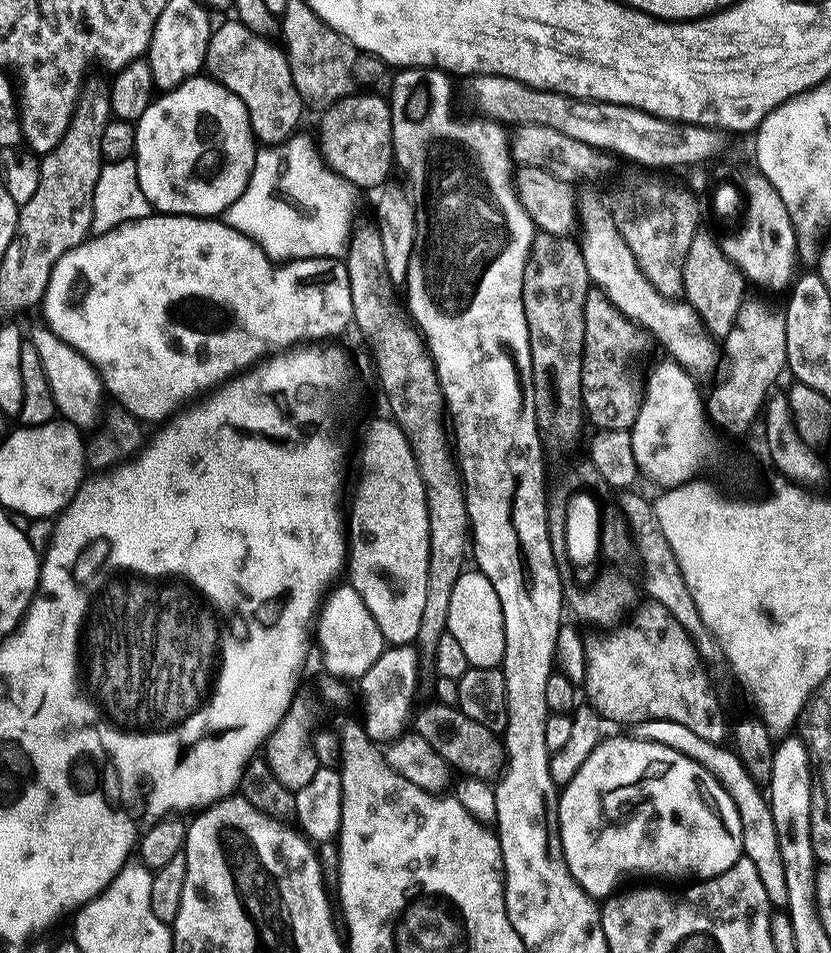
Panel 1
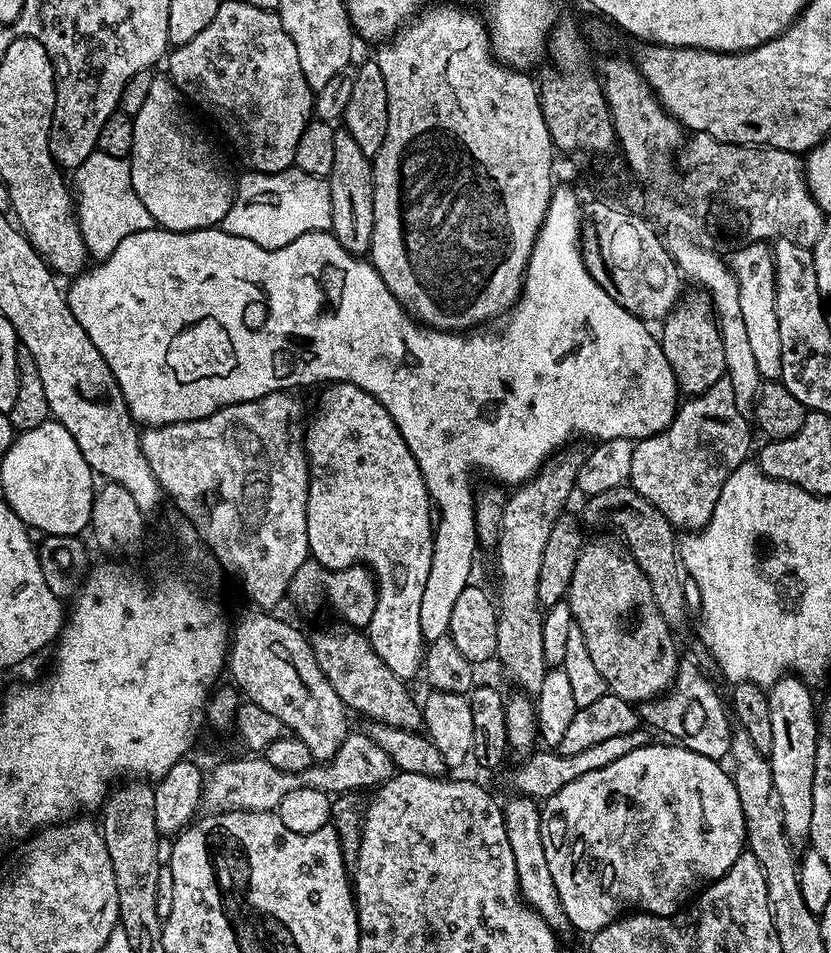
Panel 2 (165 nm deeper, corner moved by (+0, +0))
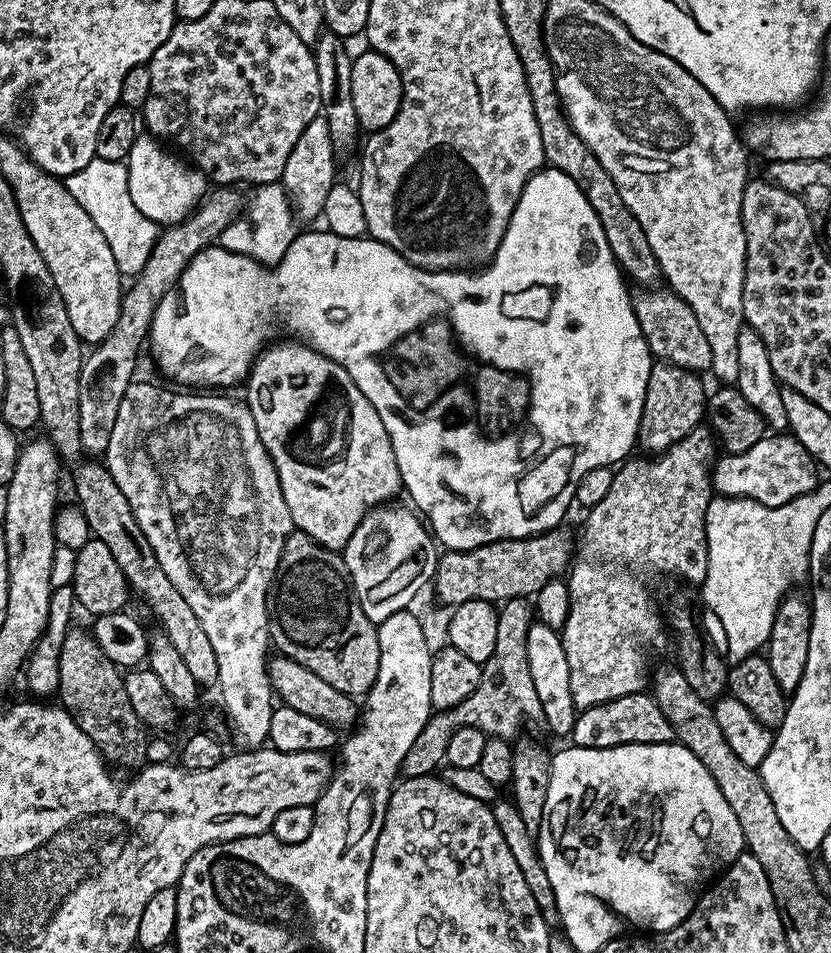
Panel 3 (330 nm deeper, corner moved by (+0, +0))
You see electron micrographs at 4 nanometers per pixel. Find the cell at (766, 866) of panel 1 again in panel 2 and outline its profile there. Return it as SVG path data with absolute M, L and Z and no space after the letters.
M637 730L630 734L618 734L618 738L606 738L606 742L598 742L597 745L589 746L587 750L582 750L578 754L561 756L555 750L533 751L524 758L526 760L514 772L509 774L508 784L513 788L513 793L527 796L529 800L543 802L549 800L551 796L556 796L558 790L562 790L562 786L570 786L570 782L582 778L582 774L602 770L602 766L610 766L610 762L626 758L626 754L645 747L649 740L650 737L644 733L644 730Z

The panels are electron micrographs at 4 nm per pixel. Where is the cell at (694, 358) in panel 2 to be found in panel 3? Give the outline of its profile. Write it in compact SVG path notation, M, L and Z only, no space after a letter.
M663 362L653 363L650 370L650 382L646 382L646 402L642 406L642 422L640 423L640 434L638 437L639 447L645 448L645 453L659 454L665 452L674 442L682 442L686 434L690 434L695 428L701 427L706 416L706 391L704 384L697 373L679 368L673 364Z

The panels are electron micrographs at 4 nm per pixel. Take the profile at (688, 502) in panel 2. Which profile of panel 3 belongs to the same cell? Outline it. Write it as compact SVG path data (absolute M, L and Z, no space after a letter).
M701 426L695 428L690 434L686 434L686 438L682 438L682 442L674 442L674 446L670 446L665 452L659 453L655 458L644 458L648 460L635 460L635 458L629 458L619 465L612 473L612 481L610 482L610 490L602 497L602 502L598 502L598 506L587 509L586 515L588 516L584 520L584 529L581 530L580 536L578 532L578 539L574 544L574 555L570 561L570 571L566 576L566 583L568 586L568 593L570 594L570 614L566 618L563 628L559 629L560 641L562 646L566 650L566 663L570 666L570 698L574 698L577 709L583 710L590 706L598 706L602 702L610 702L614 698L626 698L630 694L635 692L645 691L646 677L649 675L650 667L648 668L648 647L651 646L652 640L659 638L663 632L666 632L666 620L663 615L660 616L656 613L656 604L652 601L652 592L648 589L648 579L651 576L677 576L680 580L689 580L690 583L696 584L696 586L703 585L706 578L706 566L708 565L708 547L706 546L706 526L704 525L704 519L706 518L706 510L708 509L708 503L714 498L714 489L712 486L712 469L718 459L718 441L711 431L707 427Z

